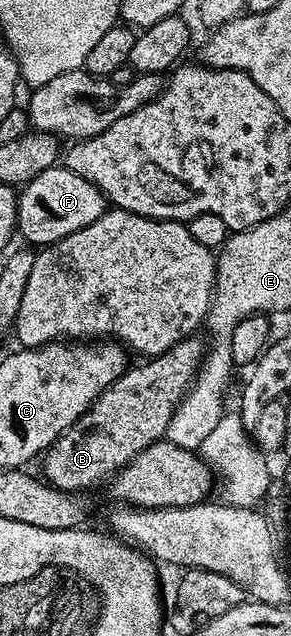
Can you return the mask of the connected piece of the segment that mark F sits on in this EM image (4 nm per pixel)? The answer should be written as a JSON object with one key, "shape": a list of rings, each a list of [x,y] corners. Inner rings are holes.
{"shape":[[[54,166],[43,170],[31,183],[20,189],[17,198],[17,227],[19,236],[29,246],[54,244],[83,226],[91,226],[95,218],[107,211],[105,195],[87,178],[79,178],[72,170],[64,166]]]}

